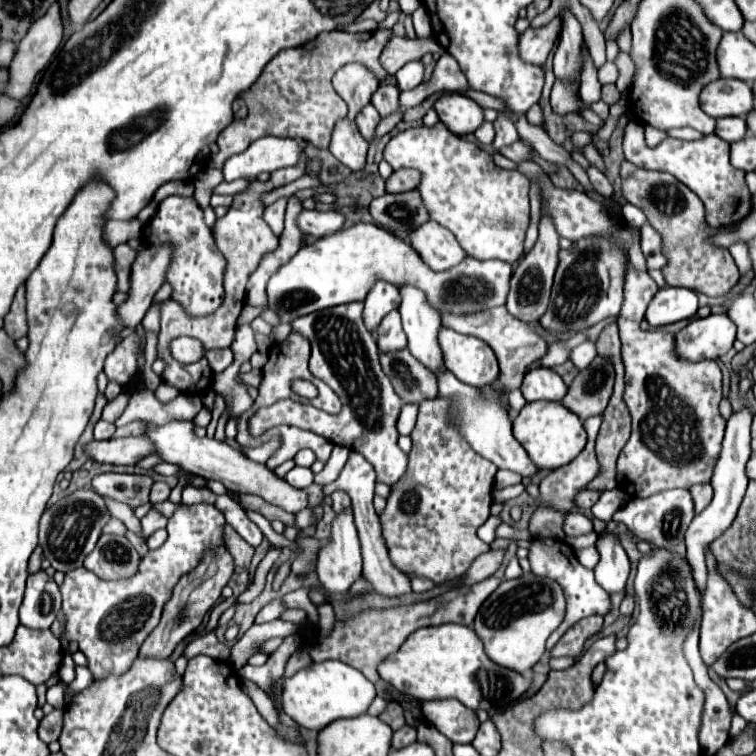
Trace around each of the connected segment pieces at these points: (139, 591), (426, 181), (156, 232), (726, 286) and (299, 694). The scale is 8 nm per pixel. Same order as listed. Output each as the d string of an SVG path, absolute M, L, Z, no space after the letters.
M181 505L169 519L167 541L159 549L141 557L133 577L105 581L85 567L65 573L65 581L61 585L63 613L67 617L65 637L79 643L95 681L107 679L109 675L123 675L131 669L141 643L159 625L163 607L171 599L175 583L183 575L191 573L203 561L207 551L223 547L223 529L225 515L215 505Z
M443 123L397 133L387 143L383 159L393 169L419 169L419 193L429 219L447 227L469 257L519 261L529 225L529 181L519 171L499 169L489 153L453 135Z
M171 195L165 197L153 219L147 221L143 227L143 243L145 245L171 245L173 257L165 273L165 281L173 287L171 299L175 299L191 317L203 317L211 315L211 311L217 311L223 295L223 269L225 259L221 251L215 247L211 229L203 221L203 211L197 205L193 197L181 197Z
M629 161L621 163L619 175L623 197L629 203L641 207L641 211L647 215L647 221L663 235L665 255L669 259L669 263L663 267L667 285L695 289L709 297L727 295L739 281L739 269L727 249L719 249L707 243L703 203L699 203L689 187L683 187L683 183L679 183L673 175L647 171Z
M341 661L311 663L289 677L283 687L283 709L297 723L307 729L321 731L331 721L341 717L357 717L367 711L375 699L375 685L357 669Z

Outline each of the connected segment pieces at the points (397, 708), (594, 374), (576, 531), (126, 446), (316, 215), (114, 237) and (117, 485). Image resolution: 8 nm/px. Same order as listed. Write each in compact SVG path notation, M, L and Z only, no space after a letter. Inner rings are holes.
M389 701L389 703L387 703L387 707L385 707L385 711L379 715L379 719L385 721L393 731L397 731L399 727L405 725L403 709L401 709L401 705L395 703L395 701Z
M597 355L591 367L579 371L571 381L569 391L561 403L583 421L591 415L601 415L613 393L613 381L615 369L611 363L607 363L607 359Z
M567 513L565 515L565 523L563 523L563 531L565 535L573 537L573 535L583 535L593 531L593 523L591 519L587 519L583 513Z
M123 437L123 439L107 439L107 441L93 441L85 445L85 455L99 463L113 463L113 465L135 465L141 457L151 455L151 441L147 437Z
M301 209L299 219L297 219L297 227L303 233L309 233L311 237L323 237L323 235L331 235L335 231L339 231L343 225L343 217L335 211L307 211Z
M131 219L131 221L107 221L103 227L103 241L107 245L117 247L119 243L127 243L131 237L137 239L141 237L141 227L143 223L139 219Z
M101 473L93 479L91 485L99 495L137 509L139 505L149 503L149 489L153 485L153 479L147 475Z

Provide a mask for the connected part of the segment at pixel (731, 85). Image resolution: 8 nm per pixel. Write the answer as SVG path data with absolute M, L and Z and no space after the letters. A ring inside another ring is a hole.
M717 79L713 83L709 83L703 91L701 91L701 109L719 119L719 117L729 117L729 115L735 115L735 117L745 117L751 109L753 109L753 91L751 87L745 83L745 81L739 81L739 79Z

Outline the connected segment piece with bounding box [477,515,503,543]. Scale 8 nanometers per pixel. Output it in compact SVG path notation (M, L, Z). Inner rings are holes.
M491 515L481 527L479 527L479 531L477 531L477 535L479 535L479 539L483 539L485 543L491 543L493 539L495 539L495 531L497 531L497 527L501 525L503 521L501 521L501 517L497 517L497 515Z

